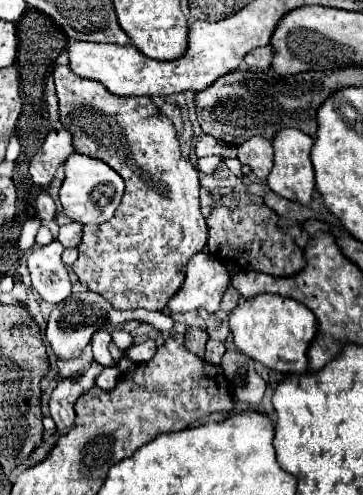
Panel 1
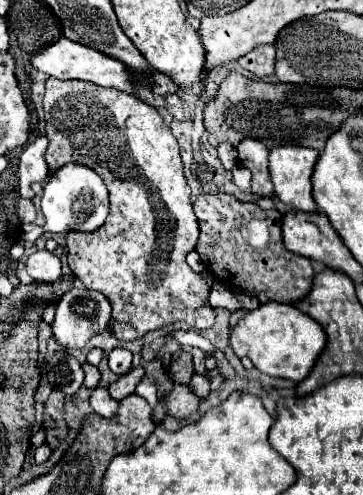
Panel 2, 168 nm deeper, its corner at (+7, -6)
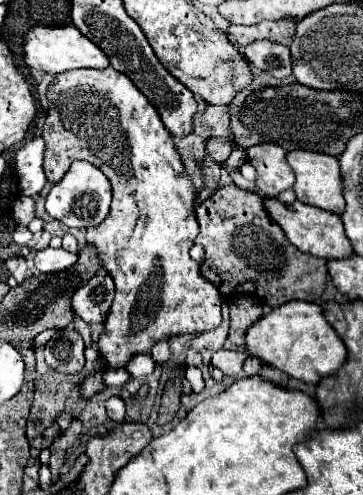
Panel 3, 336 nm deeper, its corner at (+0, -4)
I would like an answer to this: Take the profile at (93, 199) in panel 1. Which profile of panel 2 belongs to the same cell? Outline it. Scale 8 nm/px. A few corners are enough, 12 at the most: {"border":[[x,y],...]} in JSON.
{"border":[[68,163],[42,195],[44,231],[96,231],[108,189],[96,171]]}

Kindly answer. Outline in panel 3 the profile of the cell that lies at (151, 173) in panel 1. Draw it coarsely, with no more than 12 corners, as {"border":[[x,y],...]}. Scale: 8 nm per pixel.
{"border":[[55,75],[45,177],[113,185],[87,229],[115,281],[103,367],[219,327],[195,187],[129,77]]}

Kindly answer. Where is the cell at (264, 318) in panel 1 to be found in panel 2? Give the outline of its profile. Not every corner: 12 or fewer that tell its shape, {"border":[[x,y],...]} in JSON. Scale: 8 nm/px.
{"border":[[268,301],[230,345],[266,375],[302,381],[326,345],[322,327]]}

